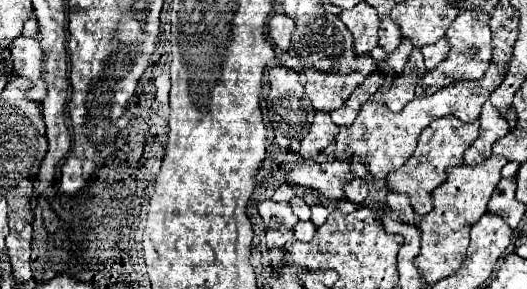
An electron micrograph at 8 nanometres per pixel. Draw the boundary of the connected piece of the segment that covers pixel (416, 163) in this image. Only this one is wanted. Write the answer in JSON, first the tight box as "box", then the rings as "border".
{"box":[385,117,479,215],"border":[[[439,117],[435,119],[429,127],[423,129],[419,135],[419,143],[411,159],[399,171],[391,171],[385,177],[385,185],[389,191],[395,193],[407,193],[411,197],[411,207],[415,213],[425,215],[431,211],[433,201],[431,201],[431,191],[445,181],[445,169],[451,165],[461,165],[463,163],[463,151],[477,139],[479,135],[479,123],[461,123],[455,117]]]}

